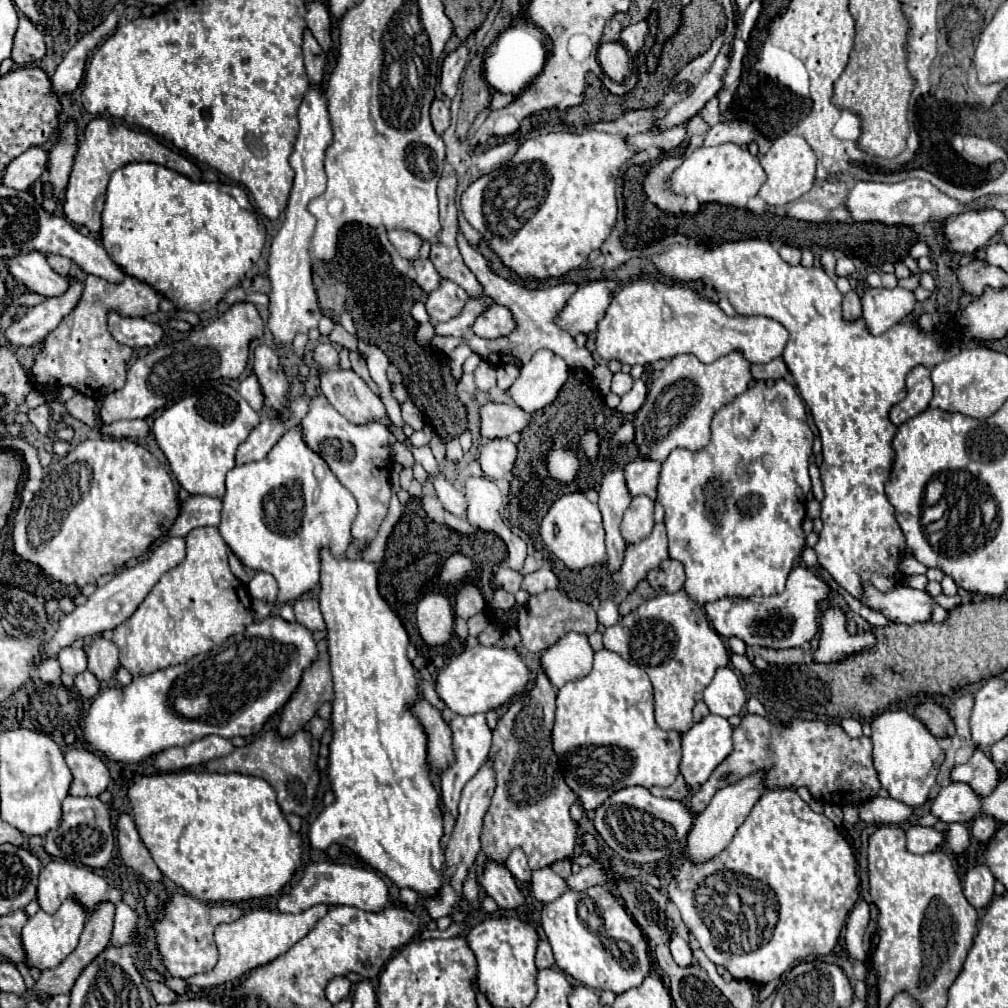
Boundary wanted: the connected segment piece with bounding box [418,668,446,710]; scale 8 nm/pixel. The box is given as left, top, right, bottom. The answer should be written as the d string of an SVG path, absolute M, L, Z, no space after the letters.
M422 668L418 674L420 674L420 686L422 686L422 694L424 694L424 698L426 698L430 704L434 704L436 708L446 710L444 702L442 702L442 700L436 696L436 690L434 690L434 682L432 682L430 672L428 672L426 668Z

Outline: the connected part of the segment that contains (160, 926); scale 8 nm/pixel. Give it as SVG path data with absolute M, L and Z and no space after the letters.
M174 894L166 904L166 912L160 920L154 922L156 946L160 950L162 964L172 976L188 978L194 974L210 972L216 966L218 948L214 944L214 928L222 922L232 922L242 916L242 910L232 902L202 902L194 900L188 894Z

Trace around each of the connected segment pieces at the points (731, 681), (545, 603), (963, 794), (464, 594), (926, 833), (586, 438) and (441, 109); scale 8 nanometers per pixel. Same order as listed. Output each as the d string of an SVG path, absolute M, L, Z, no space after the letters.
M720 668L714 680L710 682L710 686L704 690L704 702L708 704L712 714L718 714L724 718L742 714L746 696L738 676L730 668Z
M544 590L536 596L530 596L530 600L520 610L520 618L518 618L518 632L522 636L522 644L530 652L544 652L548 646L552 646L560 636L564 636L570 630L590 636L592 632L596 632L596 628L598 628L598 620L592 604L572 600L560 590Z
M950 782L936 796L930 812L942 822L968 824L982 814L982 796L978 796L968 784Z
M466 584L466 586L464 586L462 590L458 590L458 594L456 594L456 606L454 606L454 610L456 610L456 616L468 620L468 618L472 618L474 614L482 612L482 610L484 610L484 604L486 604L486 602L484 602L478 586Z
M912 826L906 830L906 848L912 854L926 854L932 852L940 842L942 834L934 828L924 828L924 826Z
M586 432L582 436L582 450L586 452L586 456L588 456L590 462L594 462L596 456L598 456L598 450L600 450L598 444L600 444L600 438L598 438L596 432Z
M434 100L430 106L430 118L432 126L438 134L442 134L450 126L450 108L444 100Z

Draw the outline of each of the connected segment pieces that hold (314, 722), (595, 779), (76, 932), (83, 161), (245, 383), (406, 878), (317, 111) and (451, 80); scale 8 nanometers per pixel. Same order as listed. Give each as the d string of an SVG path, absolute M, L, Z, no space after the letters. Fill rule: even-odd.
M314 716L312 720L310 720L310 724L308 724L308 730L310 730L310 734L314 736L314 738L322 738L322 734L324 734L324 730L330 726L330 722L328 720L322 720L320 716Z
M610 650L594 654L592 672L576 682L568 682L556 696L556 720L552 728L552 746L556 758L564 764L564 782L578 796L586 812L596 810L614 792L628 786L670 786L678 776L680 734L662 730L654 720L652 684L646 672L626 662ZM582 746L618 746L632 756L632 768L624 774L608 774L606 770L576 770L574 752Z
M74 898L64 900L56 914L46 914L40 910L36 916L28 918L26 926L22 928L22 946L26 952L26 964L38 968L40 972L54 970L56 966L60 966L64 958L78 946L78 938L82 934L84 922L86 922L86 910Z
M94 118L88 122L84 130L84 140L78 146L76 162L70 172L70 182L66 186L66 202L64 202L64 214L72 224L86 226L92 234L100 234L102 204L104 204L104 192L106 184L110 180L110 174L130 162L156 162L166 168L172 168L190 180L200 180L200 168L190 162L188 158L172 152L164 144L160 144L154 136L132 130L127 125L112 118Z
M248 376L246 380L242 380L242 382L240 382L238 392L240 392L240 396L242 396L242 398L246 398L250 404L254 404L252 408L254 408L256 412L260 412L260 406L258 406L258 404L260 404L262 392L258 390L258 384L256 384L254 376Z
M330 548L320 550L320 610L324 614L326 630L328 630L328 654L330 654L330 668L332 668L332 678L334 678L334 702L332 702L332 728L334 728L334 738L330 742L330 756L328 756L328 776L330 784L334 790L334 804L326 806L316 822L308 830L308 842L316 850L326 850L330 844L340 844L352 848L366 864L370 864L374 870L382 872L388 876L394 884L400 888L412 888L420 896L434 896L446 882L444 878L444 850L440 848L440 838L444 834L442 830L442 810L438 802L438 792L430 780L430 772L426 768L426 734L418 720L408 712L408 706L416 702L418 698L418 686L416 686L416 674L412 662L406 658L406 646L408 646L408 634L398 618L398 614L386 604L386 600L378 592L378 566L374 562L366 562L364 558L336 558Z
M310 86L306 92L300 108L298 108L300 130L294 144L294 152L290 156L290 166L296 172L294 186L290 192L288 208L284 214L284 222L278 234L272 240L270 258L268 258L268 278L272 284L270 292L270 318L268 330L272 332L276 344L290 346L296 332L308 332L310 328L318 328L318 320L322 316L316 300L316 292L312 288L312 256L310 256L310 242L316 226L316 218L308 212L308 202L326 188L326 174L324 174L324 150L332 142L332 128L328 124L328 110L324 94Z
M466 42L460 44L454 52L450 52L442 64L442 78L440 78L440 84L442 84L442 92L452 98L458 90L458 82L460 82L460 76L464 72L464 66L468 62L468 48L466 48Z

